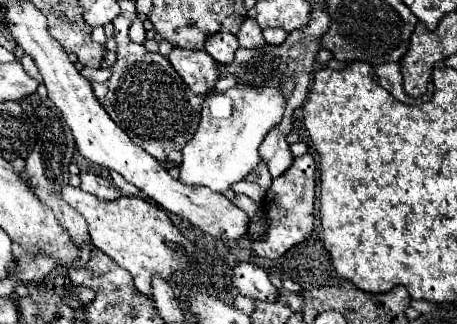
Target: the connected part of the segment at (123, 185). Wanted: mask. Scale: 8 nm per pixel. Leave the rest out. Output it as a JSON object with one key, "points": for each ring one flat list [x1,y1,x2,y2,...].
{"points":[[110,172,112,174,112,184,120,190,120,192,124,192,124,194,138,194,138,188,136,186,132,186,128,180,124,180,124,178,118,178,118,172]]}

